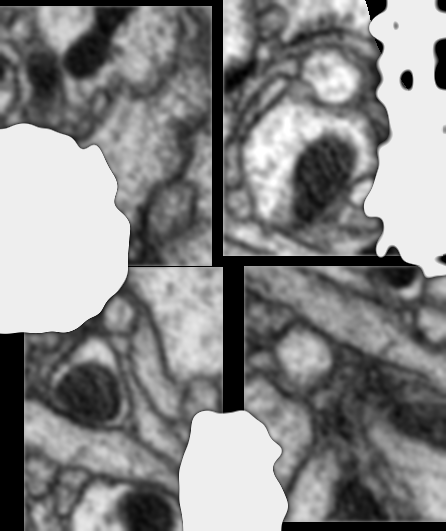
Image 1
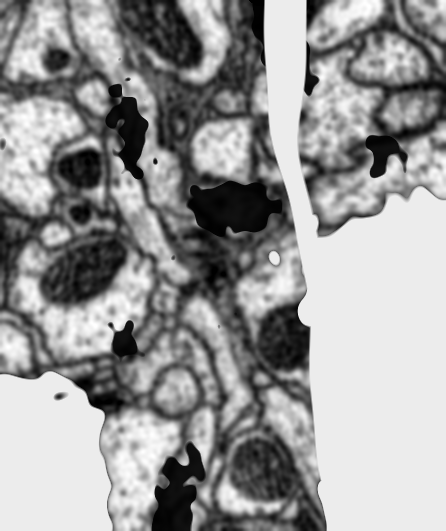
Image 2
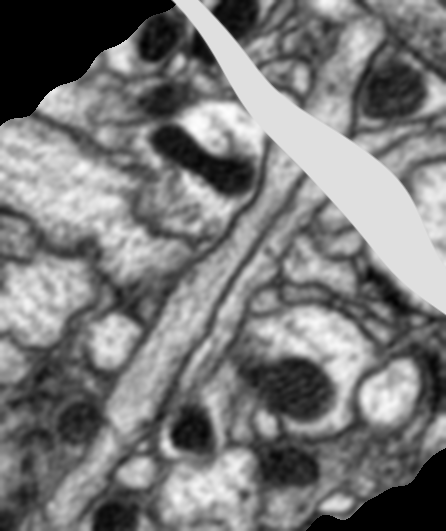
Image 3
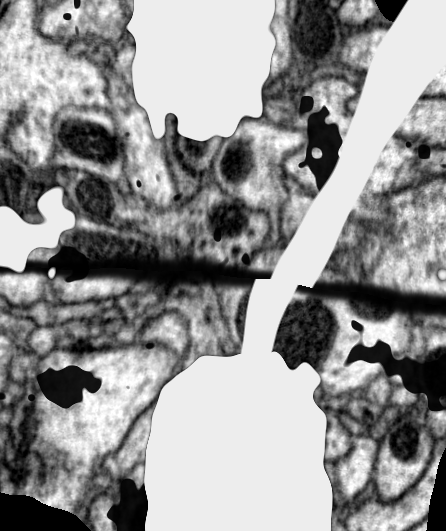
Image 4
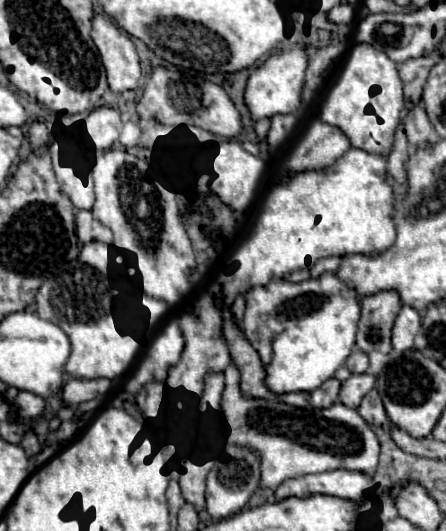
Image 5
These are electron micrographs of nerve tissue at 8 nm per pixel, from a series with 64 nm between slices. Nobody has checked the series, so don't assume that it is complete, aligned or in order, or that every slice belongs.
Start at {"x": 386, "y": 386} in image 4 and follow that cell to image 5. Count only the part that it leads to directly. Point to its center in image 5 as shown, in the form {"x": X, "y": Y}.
{"x": 373, "y": 410}

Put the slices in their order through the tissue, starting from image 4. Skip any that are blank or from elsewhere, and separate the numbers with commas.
4, 2, 1, 3, 5

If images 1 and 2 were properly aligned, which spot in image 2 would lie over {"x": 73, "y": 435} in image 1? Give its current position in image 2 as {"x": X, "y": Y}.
{"x": 296, "y": 446}

